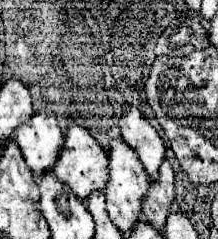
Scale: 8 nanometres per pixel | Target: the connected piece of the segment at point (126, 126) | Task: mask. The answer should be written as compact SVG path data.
M128 107L118 125L122 129L122 139L136 151L150 181L156 181L158 169L166 157L164 141L160 139L156 129L148 123L148 119L142 117L136 107Z

